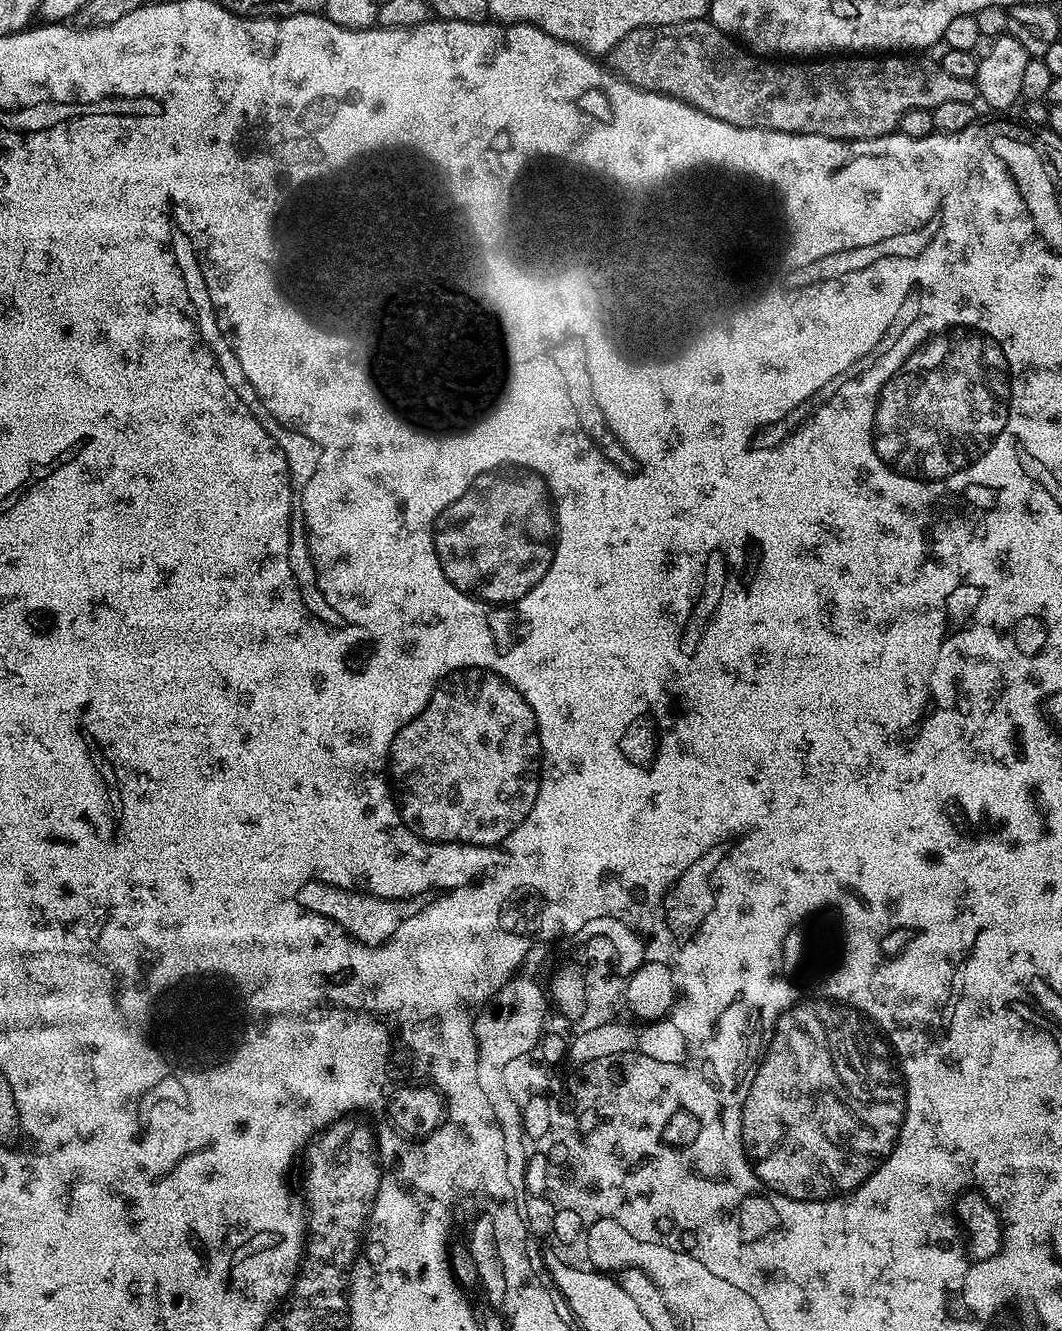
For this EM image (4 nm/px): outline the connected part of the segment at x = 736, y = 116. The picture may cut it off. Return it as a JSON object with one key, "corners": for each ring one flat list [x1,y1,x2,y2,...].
{"corners":[[708,18,687,20,681,24,662,24,657,28,639,28,626,34,614,52,620,55,615,64,619,75,635,88,672,96,691,108,710,114,710,118,730,122,730,126,739,128,818,134,835,140,869,140,897,131,902,114,911,108,931,110,947,100,967,104,976,104,978,100,975,80,952,78,946,70,942,70,940,63,925,58,911,60,908,54,844,54,839,58,772,64,776,62,769,62,745,50,733,37,718,30,718,26,714,26]]}

